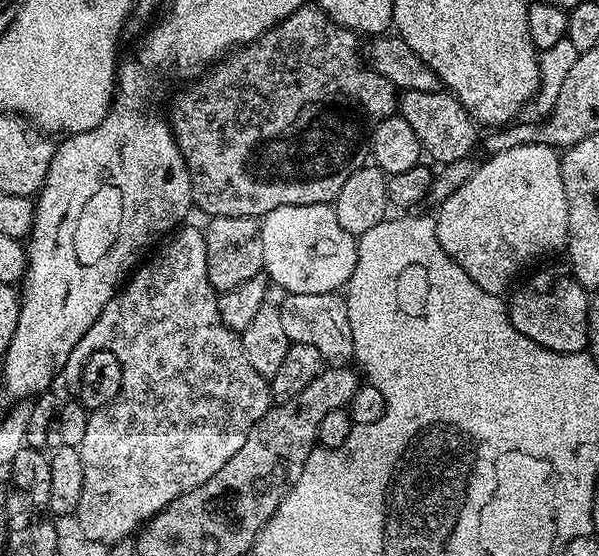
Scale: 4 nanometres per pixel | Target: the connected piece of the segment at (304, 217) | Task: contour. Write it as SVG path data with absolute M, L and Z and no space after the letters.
M327 203L314 205L279 206L263 216L260 221L262 237L263 263L267 278L276 286L282 287L287 294L339 292L339 287L347 288L352 282L354 265L358 262L356 253L357 236L346 233L342 225L338 225L335 206Z

